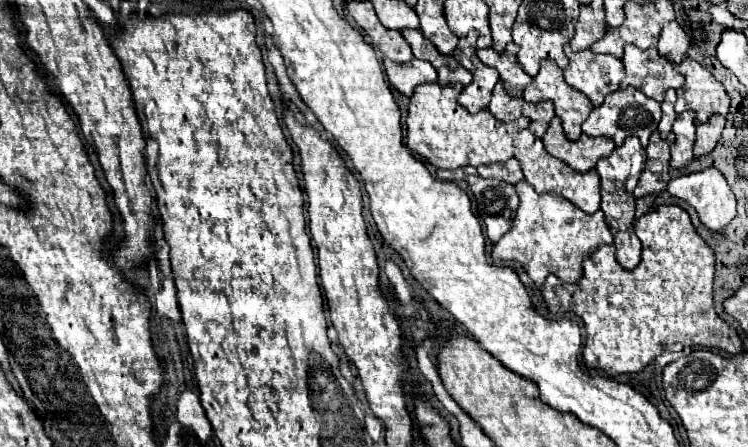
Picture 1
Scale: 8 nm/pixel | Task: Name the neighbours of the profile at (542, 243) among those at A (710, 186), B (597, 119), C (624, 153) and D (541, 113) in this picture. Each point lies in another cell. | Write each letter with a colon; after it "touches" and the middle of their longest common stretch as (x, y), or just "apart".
A: apart
B: apart
C: touches (608, 225)
D: apart

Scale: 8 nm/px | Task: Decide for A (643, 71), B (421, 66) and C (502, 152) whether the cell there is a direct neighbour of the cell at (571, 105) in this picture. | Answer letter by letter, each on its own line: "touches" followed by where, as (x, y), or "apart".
A: apart
B: apart
C: apart

